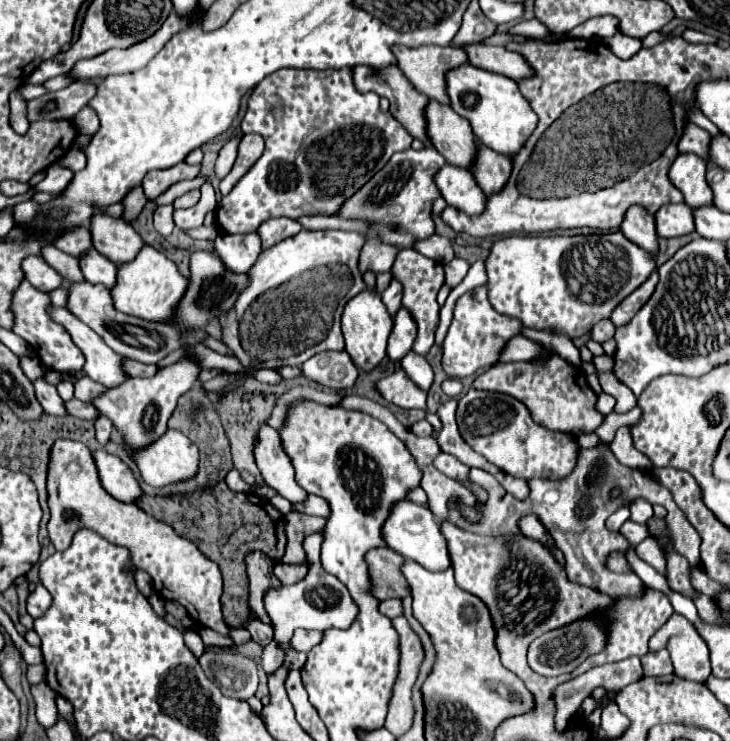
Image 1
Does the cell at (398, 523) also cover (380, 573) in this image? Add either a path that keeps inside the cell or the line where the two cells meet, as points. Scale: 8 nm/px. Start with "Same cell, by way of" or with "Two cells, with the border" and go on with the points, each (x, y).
Two cells, with the border (387, 547), (391, 548), (391, 550), (394, 550), (395, 552), (398, 552), (405, 559)

